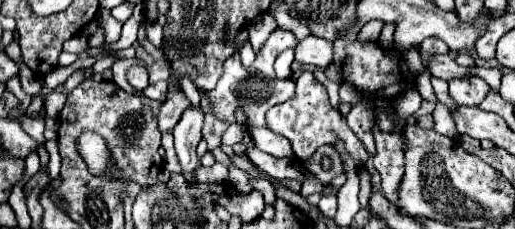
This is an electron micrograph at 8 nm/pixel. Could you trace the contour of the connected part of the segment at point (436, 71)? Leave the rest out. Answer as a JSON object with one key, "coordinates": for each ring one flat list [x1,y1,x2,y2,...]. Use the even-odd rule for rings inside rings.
{"coordinates":[[431,54,425,68,429,70,429,74,433,74,437,78,443,78,443,80,471,76,471,72,463,66,457,66,455,60,449,54]]}

